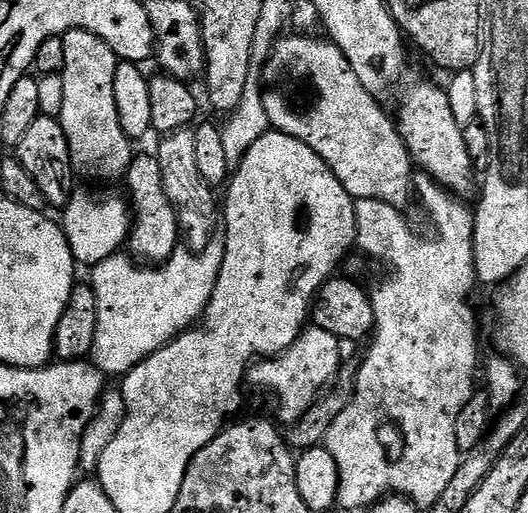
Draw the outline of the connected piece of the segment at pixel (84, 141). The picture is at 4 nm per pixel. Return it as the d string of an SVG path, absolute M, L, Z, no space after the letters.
M69 29L62 34L64 43L64 67L60 74L64 83L64 107L62 108L61 122L64 135L68 139L68 151L72 159L72 167L79 178L87 177L90 183L106 183L125 178L131 159L136 155L133 149L132 138L124 135L124 127L120 127L120 115L116 115L116 67L120 64L118 56L96 35L83 29Z

